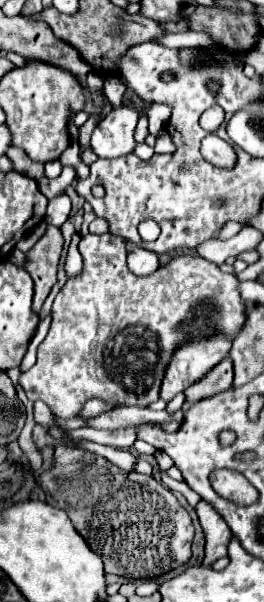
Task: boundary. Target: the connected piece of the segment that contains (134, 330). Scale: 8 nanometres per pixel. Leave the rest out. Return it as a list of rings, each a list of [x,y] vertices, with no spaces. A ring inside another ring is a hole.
[[[86,234],[80,244],[78,244],[78,250],[80,254],[84,256],[84,270],[80,276],[76,276],[76,280],[68,280],[64,284],[64,288],[60,290],[60,294],[56,296],[54,304],[52,304],[52,322],[50,322],[50,330],[46,334],[46,338],[40,342],[38,346],[38,360],[36,364],[26,370],[22,376],[20,376],[20,384],[26,392],[26,396],[36,402],[36,400],[44,400],[50,410],[58,416],[58,418],[76,418],[78,412],[82,412],[84,404],[92,398],[98,398],[106,404],[114,404],[114,406],[148,406],[152,402],[156,402],[160,398],[160,386],[162,386],[162,380],[164,380],[164,374],[166,374],[166,368],[174,356],[174,352],[190,342],[192,338],[206,338],[206,336],[212,336],[212,334],[226,334],[226,336],[238,336],[246,324],[246,304],[244,300],[240,298],[240,290],[238,290],[238,284],[240,280],[232,274],[224,274],[214,262],[208,262],[200,256],[178,256],[174,258],[170,264],[166,266],[160,266],[156,270],[156,274],[152,276],[134,276],[128,266],[126,266],[126,242],[120,240],[118,236],[112,236],[112,234],[102,234],[102,236],[96,236],[96,234]]]

